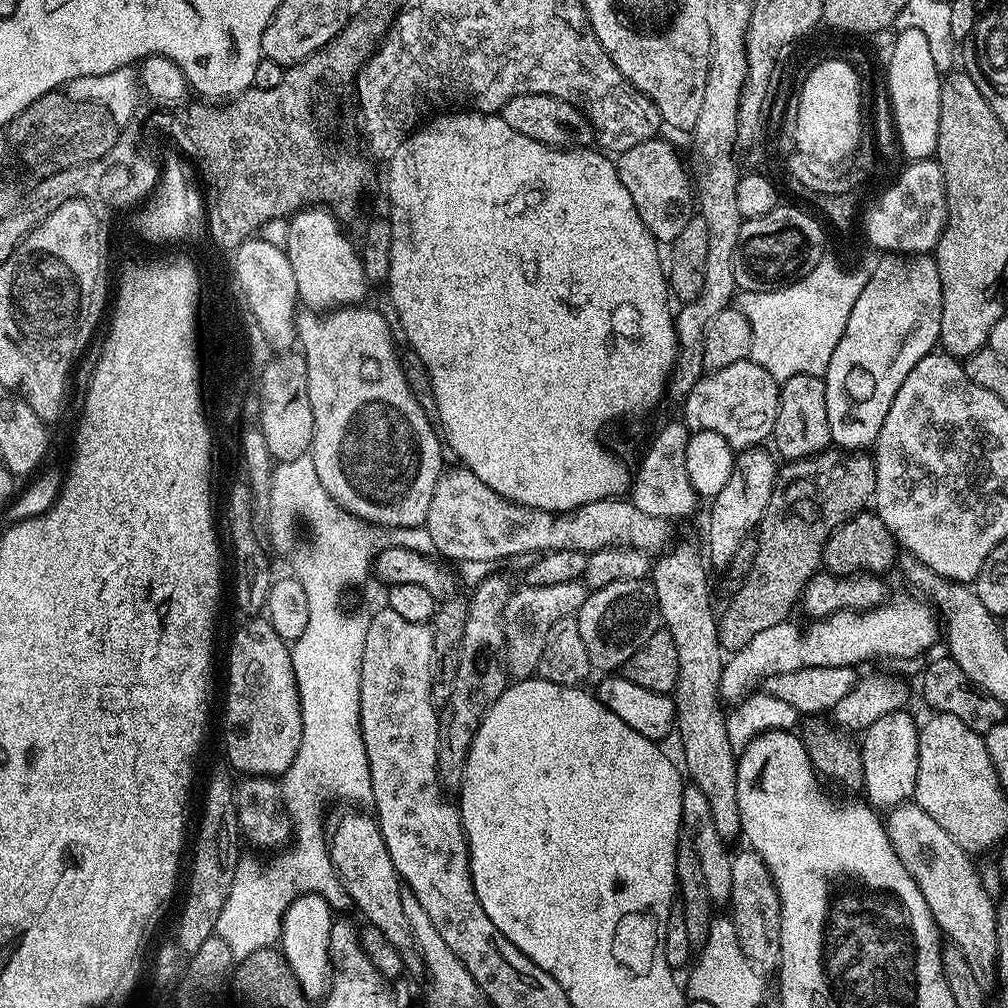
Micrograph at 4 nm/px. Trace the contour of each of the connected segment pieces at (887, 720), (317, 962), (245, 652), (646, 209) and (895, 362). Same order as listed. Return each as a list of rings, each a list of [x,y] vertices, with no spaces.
[[[908,710],[891,712],[890,714],[882,714],[882,718],[878,718],[878,722],[874,722],[874,726],[870,726],[862,733],[864,744],[859,745],[860,761],[862,762],[862,770],[864,771],[863,795],[866,794],[867,803],[873,809],[891,810],[897,805],[911,801],[916,791],[916,779],[918,778],[918,738],[920,730],[918,720],[908,713]]]
[[[300,896],[286,910],[284,920],[280,924],[279,951],[288,964],[294,978],[309,1001],[319,1001],[328,991],[330,983],[330,961],[328,959],[328,943],[334,919],[333,905],[322,896]]]
[[[253,615],[236,628],[228,648],[228,693],[224,696],[224,756],[248,776],[280,778],[291,769],[302,742],[300,695],[294,678],[292,650],[263,615]]]
[[[653,138],[634,146],[630,150],[619,153],[615,157],[616,173],[622,178],[622,186],[630,190],[630,198],[634,200],[634,206],[650,234],[661,245],[668,246],[678,234],[682,234],[682,226],[694,215],[694,190],[688,186],[688,174],[680,162],[680,156],[661,138]]]
[[[884,254],[879,257],[876,269],[868,272],[866,286],[862,286],[862,294],[858,294],[858,302],[854,302],[854,310],[850,310],[850,318],[846,321],[846,330],[834,346],[834,355],[830,358],[830,366],[822,379],[826,386],[826,418],[830,422],[830,434],[832,444],[841,450],[868,450],[873,447],[882,430],[882,422],[886,422],[886,414],[890,412],[890,406],[898,394],[898,390],[904,387],[906,378],[922,358],[937,347],[940,341],[940,315],[942,314],[942,284],[936,266],[935,259],[928,254]]]

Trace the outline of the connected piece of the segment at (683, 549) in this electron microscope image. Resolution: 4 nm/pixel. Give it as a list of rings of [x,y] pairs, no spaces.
[[[680,544],[677,548],[671,548],[659,557],[661,560],[657,564],[655,561],[651,565],[650,582],[656,591],[663,627],[674,638],[674,646],[678,650],[674,728],[677,733],[680,731],[680,748],[684,751],[683,767],[687,779],[702,790],[710,802],[714,826],[722,830],[736,830],[740,826],[736,781],[738,756],[730,742],[725,711],[720,710],[720,679],[726,663],[726,652],[720,647],[718,612],[712,609],[712,592],[708,589],[710,568],[701,549],[699,552],[694,545]]]

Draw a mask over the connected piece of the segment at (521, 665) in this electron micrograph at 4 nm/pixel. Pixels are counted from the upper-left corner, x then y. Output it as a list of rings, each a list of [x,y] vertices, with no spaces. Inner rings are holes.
[[[583,579],[571,580],[570,582],[558,582],[558,586],[523,587],[524,588],[517,587],[512,595],[508,597],[506,610],[504,611],[504,646],[506,649],[506,660],[509,665],[516,664],[516,672],[514,668],[516,680],[529,679],[529,677],[536,672],[538,658],[542,658],[542,646],[546,646],[546,634],[550,634],[550,626],[554,626],[554,622],[558,622],[558,618],[579,612],[582,602],[586,602],[590,591]]]

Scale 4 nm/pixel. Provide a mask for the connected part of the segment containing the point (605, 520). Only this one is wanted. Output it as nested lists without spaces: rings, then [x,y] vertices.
[[[463,466],[455,467],[449,467],[434,486],[434,498],[430,498],[426,521],[428,536],[441,552],[441,557],[449,556],[452,560],[504,560],[507,556],[524,556],[527,552],[543,554],[578,550],[587,554],[619,546],[656,554],[669,543],[669,521],[643,513],[632,504],[631,499],[595,500],[570,512],[547,512],[516,504],[490,490],[478,474]]]

